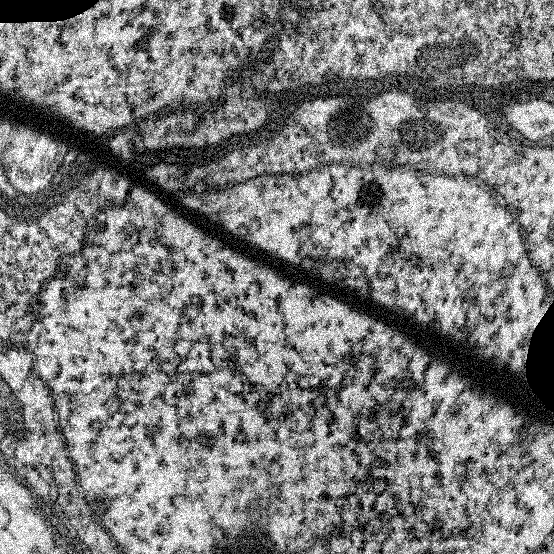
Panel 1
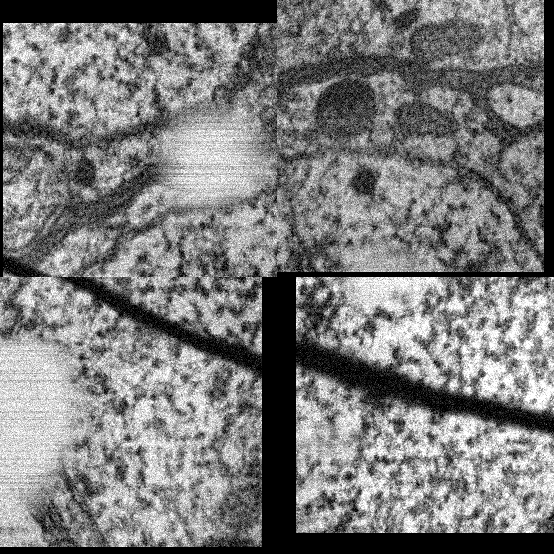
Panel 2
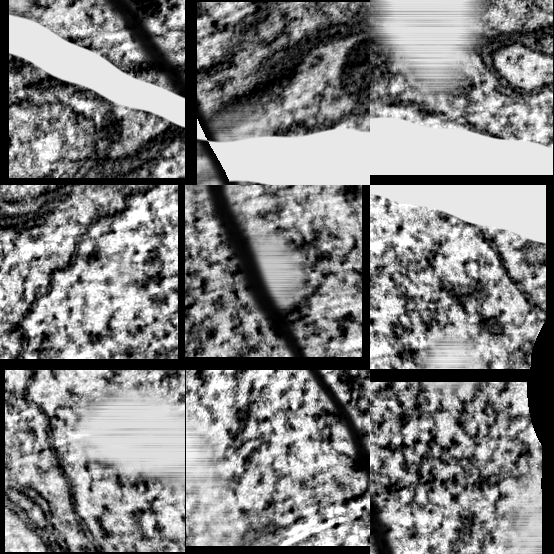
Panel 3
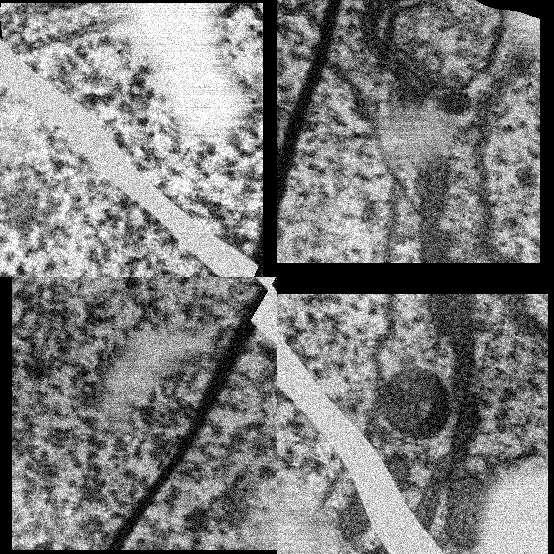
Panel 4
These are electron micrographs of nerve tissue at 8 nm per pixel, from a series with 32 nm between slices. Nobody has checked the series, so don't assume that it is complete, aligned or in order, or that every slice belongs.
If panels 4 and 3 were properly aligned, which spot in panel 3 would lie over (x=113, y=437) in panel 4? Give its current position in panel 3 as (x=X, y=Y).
(x=422, y=462)

